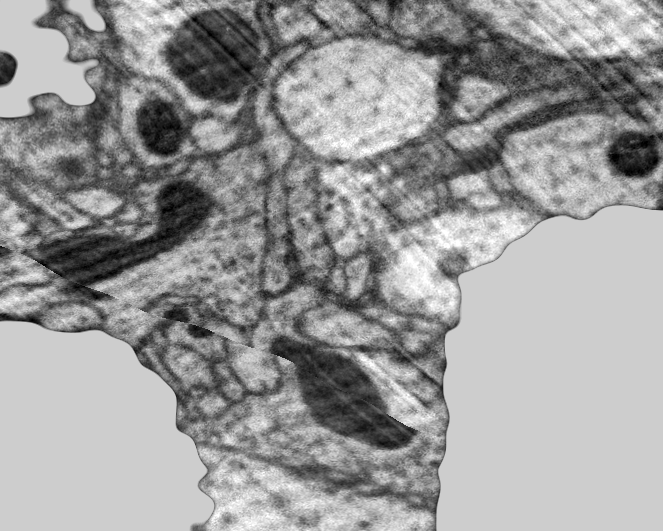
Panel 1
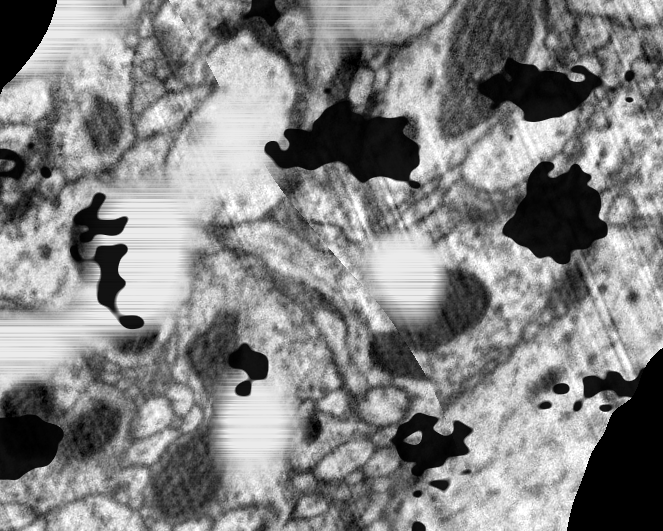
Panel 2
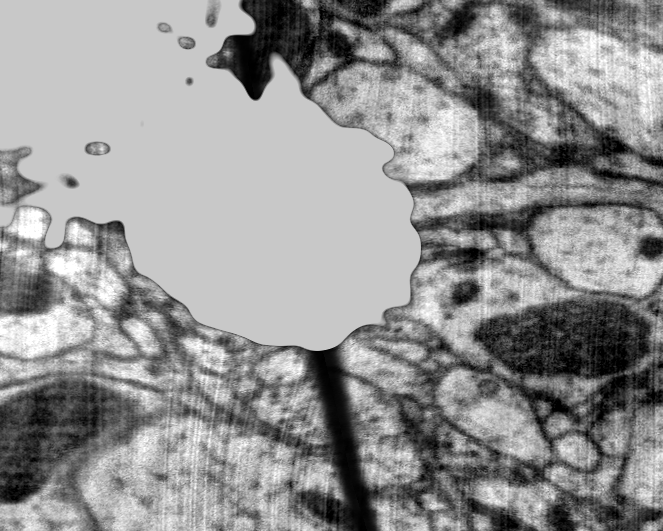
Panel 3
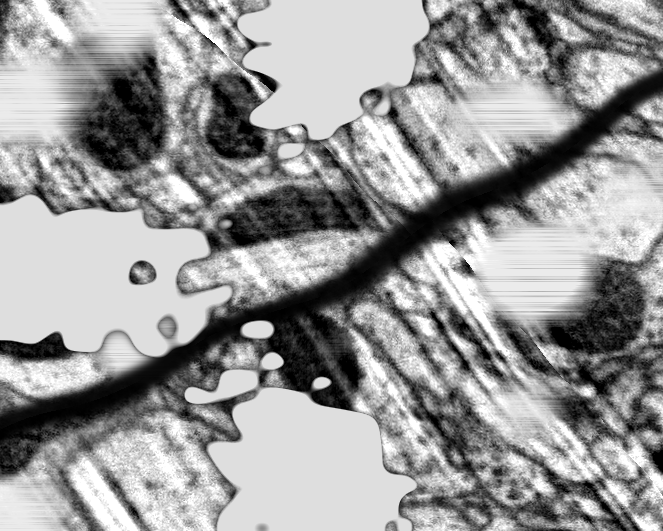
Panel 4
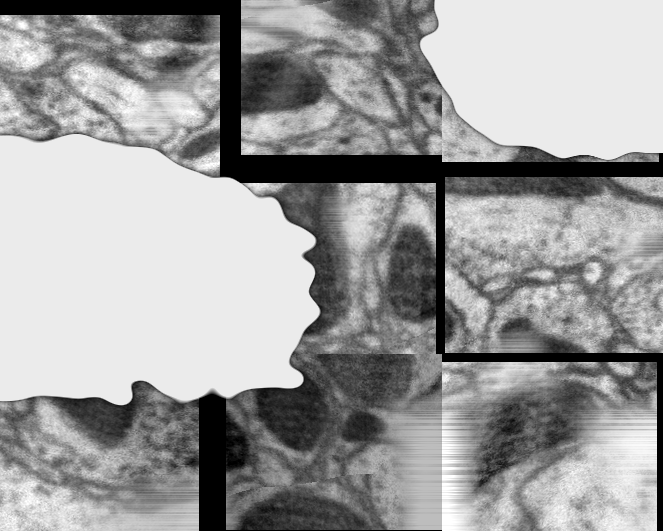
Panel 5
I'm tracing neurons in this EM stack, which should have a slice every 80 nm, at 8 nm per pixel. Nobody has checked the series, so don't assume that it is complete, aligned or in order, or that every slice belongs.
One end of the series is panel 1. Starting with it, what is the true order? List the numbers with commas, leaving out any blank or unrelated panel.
1, 2, 3, 4, 5

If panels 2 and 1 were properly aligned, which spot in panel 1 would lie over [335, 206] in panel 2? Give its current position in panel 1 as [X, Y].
[353, 244]

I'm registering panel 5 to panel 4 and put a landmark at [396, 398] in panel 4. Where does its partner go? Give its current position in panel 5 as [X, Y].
[186, 414]

